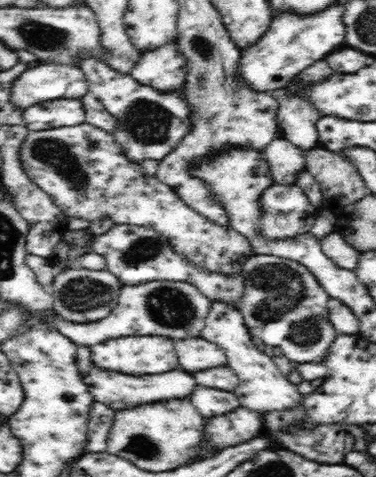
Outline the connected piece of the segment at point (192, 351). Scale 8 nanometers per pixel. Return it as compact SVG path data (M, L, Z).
M197 337L177 339L175 351L179 357L179 365L189 373L209 369L209 367L221 367L227 363L223 351L217 345Z

